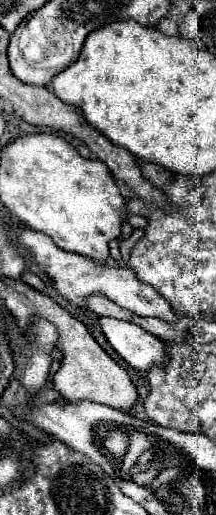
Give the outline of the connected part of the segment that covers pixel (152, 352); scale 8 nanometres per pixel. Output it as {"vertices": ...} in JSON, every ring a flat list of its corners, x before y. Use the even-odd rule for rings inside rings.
{"vertices":[[100,317,100,325,114,351,136,371,146,373,152,367,166,363,164,341,146,329,112,317]]}

